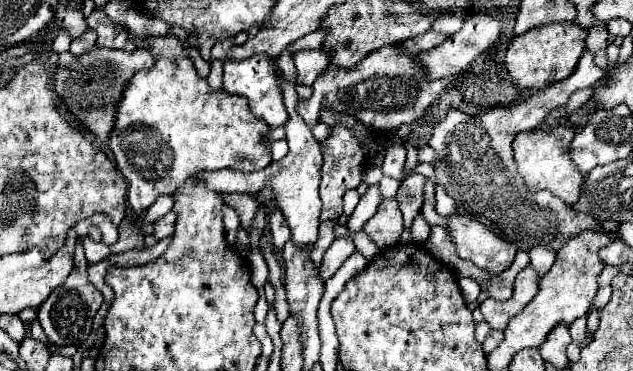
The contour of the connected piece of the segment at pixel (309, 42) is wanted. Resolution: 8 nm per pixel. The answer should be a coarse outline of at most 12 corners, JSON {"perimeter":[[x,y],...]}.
{"perimeter":[[324,30],[312,32],[292,43],[291,53],[298,50],[320,48]]}

